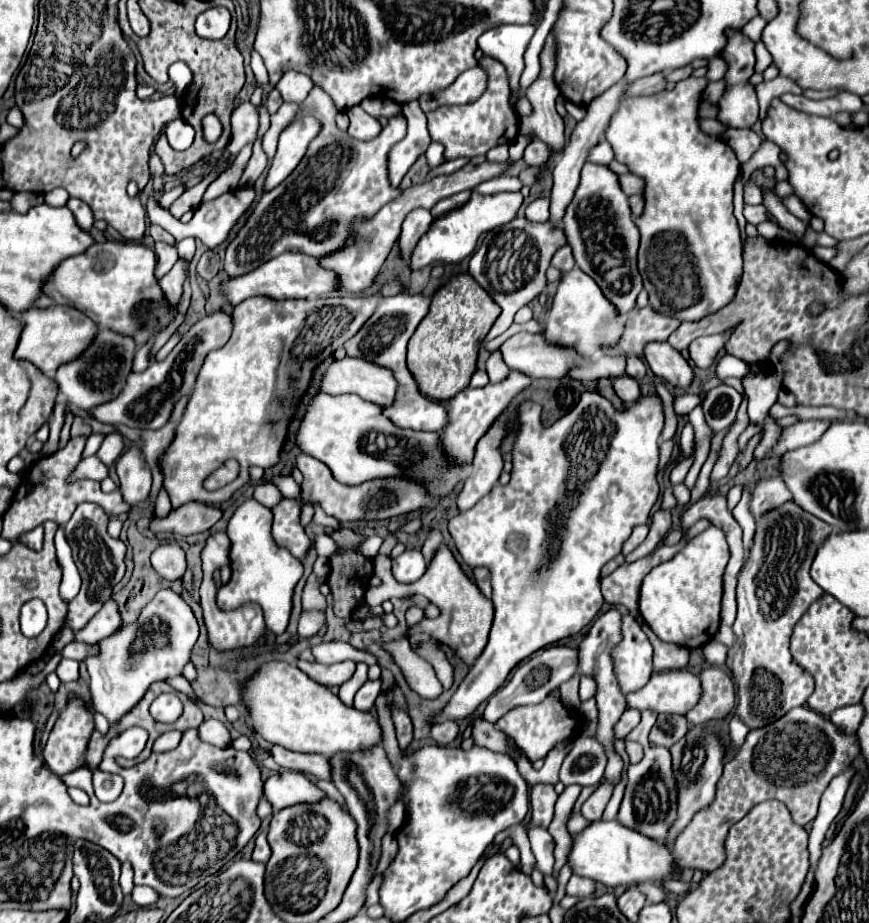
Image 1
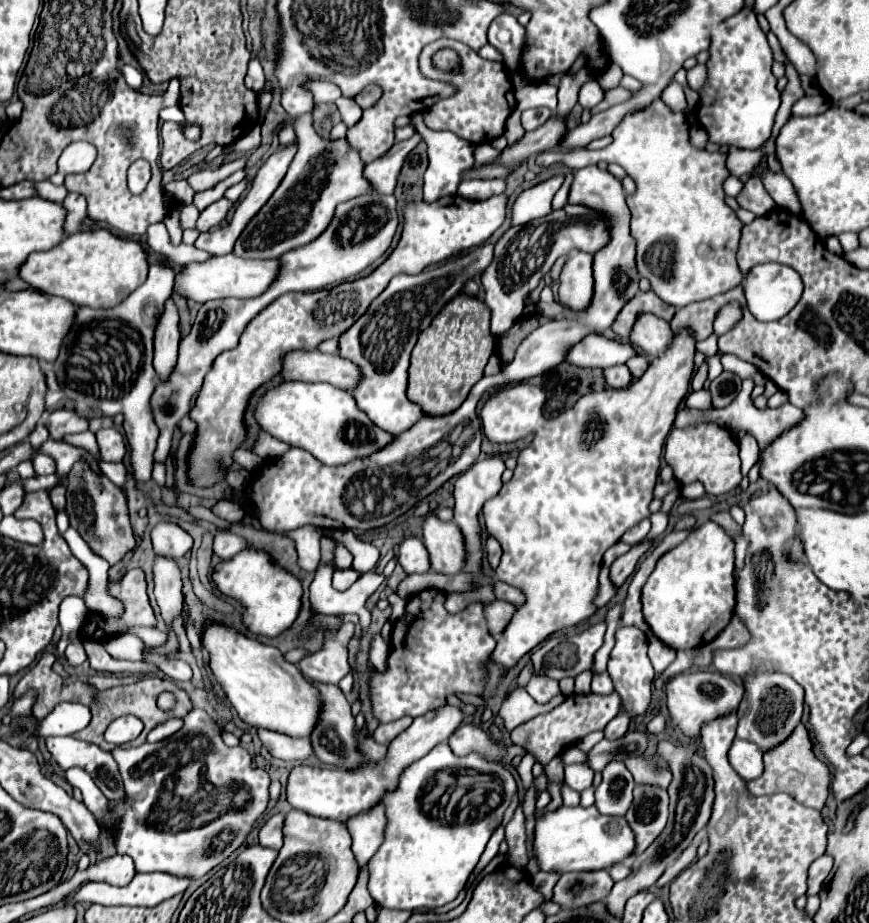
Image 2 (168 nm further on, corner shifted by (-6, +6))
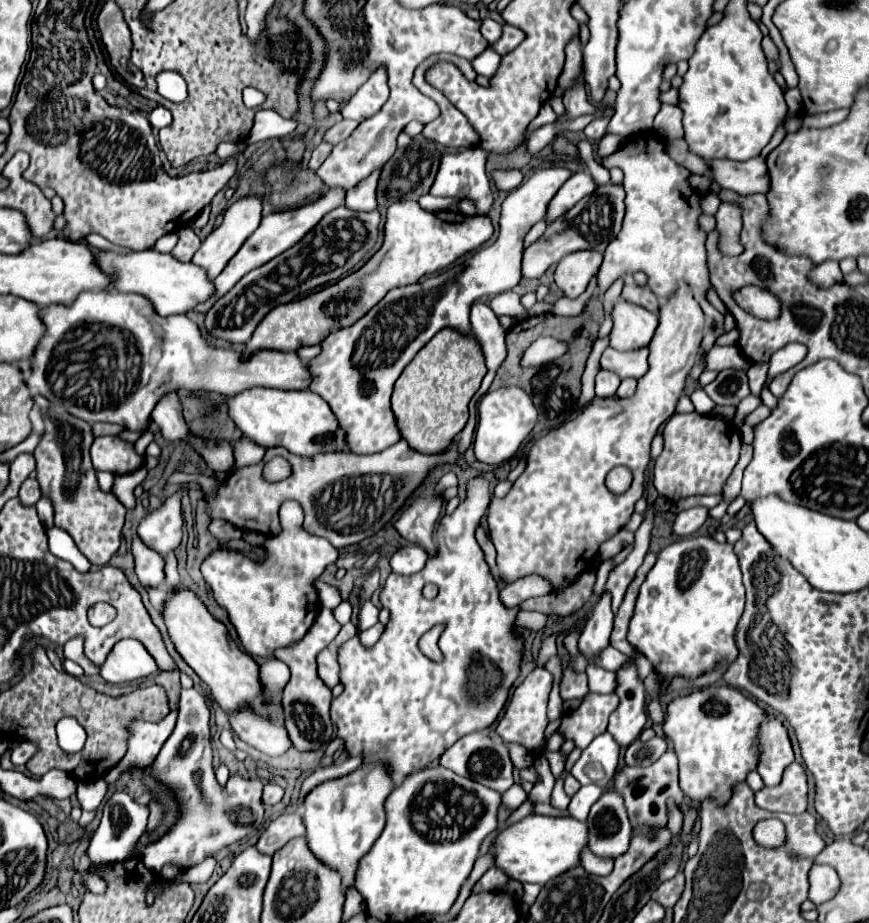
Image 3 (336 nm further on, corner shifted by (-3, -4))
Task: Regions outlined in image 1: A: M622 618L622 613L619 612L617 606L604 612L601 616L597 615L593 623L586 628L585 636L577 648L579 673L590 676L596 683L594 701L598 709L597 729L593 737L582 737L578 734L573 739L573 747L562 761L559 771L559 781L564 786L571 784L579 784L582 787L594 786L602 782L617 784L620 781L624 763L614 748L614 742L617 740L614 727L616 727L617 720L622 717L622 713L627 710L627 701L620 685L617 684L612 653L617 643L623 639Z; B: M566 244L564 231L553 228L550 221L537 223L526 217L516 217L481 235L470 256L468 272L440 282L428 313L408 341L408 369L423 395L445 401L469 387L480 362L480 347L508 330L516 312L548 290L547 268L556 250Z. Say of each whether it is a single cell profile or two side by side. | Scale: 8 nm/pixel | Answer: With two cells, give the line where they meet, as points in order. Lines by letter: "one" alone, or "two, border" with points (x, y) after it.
A: two, border (595, 736), (595, 739), (603, 747), (603, 752), (606, 755), (603, 781)
B: two, border (467, 272), (500, 309), (499, 314), (482, 338), (481, 345)

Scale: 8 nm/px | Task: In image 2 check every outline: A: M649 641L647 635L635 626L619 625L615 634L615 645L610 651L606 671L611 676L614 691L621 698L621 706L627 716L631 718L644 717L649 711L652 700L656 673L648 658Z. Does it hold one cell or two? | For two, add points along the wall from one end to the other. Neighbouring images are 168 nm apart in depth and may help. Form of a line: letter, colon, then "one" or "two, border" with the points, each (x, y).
A: one

